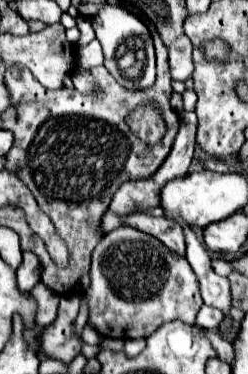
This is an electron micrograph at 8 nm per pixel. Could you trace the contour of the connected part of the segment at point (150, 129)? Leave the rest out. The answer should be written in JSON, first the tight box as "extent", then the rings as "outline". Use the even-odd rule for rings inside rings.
{"extent":[129,107,165,143],"outline":[[[153,107],[135,109],[133,115],[129,117],[129,125],[133,133],[147,143],[159,141],[159,137],[163,137],[165,133],[165,121],[159,117],[159,113]]]}

